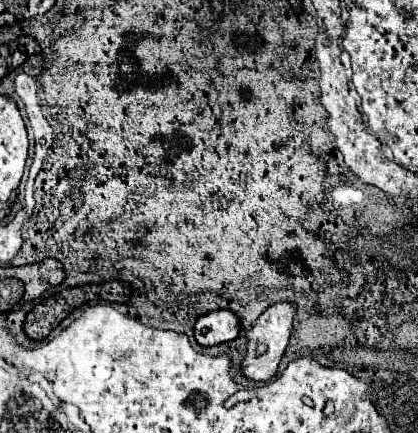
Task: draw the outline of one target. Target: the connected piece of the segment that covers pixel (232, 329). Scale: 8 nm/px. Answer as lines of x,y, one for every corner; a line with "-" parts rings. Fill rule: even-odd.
215,310
203,314
195,322
195,340
201,346
231,342
237,336
239,336
239,318
229,310

